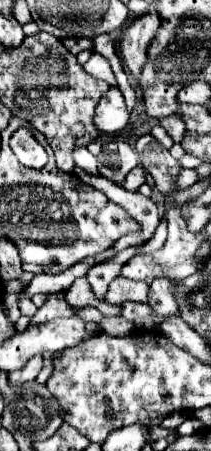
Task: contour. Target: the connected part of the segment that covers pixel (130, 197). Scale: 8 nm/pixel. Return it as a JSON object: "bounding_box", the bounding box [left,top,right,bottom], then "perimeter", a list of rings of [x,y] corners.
{"bounding_box":[73,167,159,253],"perimeter":[[[75,167],[73,173],[75,173],[83,183],[89,183],[91,187],[99,189],[101,193],[105,193],[111,201],[123,205],[123,207],[127,209],[127,213],[141,225],[141,231],[139,231],[139,233],[129,233],[122,236],[117,243],[114,243],[110,250],[119,253],[128,247],[145,245],[145,243],[153,237],[153,233],[155,233],[157,225],[159,225],[159,207],[157,207],[157,203],[153,203],[151,199],[143,197],[139,191],[127,191],[127,189],[123,189],[123,187],[117,187],[115,183],[107,181],[105,177],[87,173],[87,171],[81,169],[81,167]]]}

